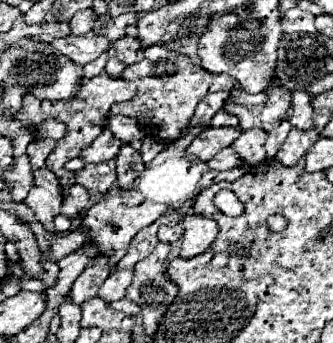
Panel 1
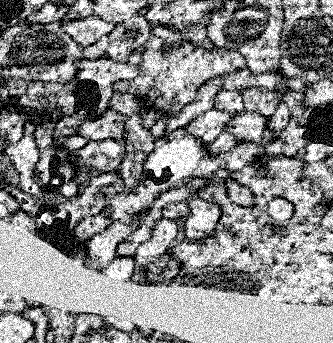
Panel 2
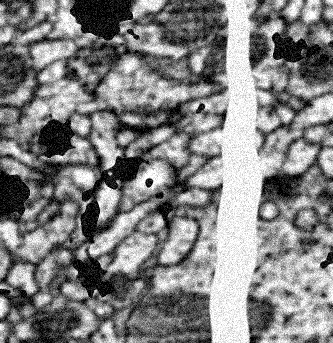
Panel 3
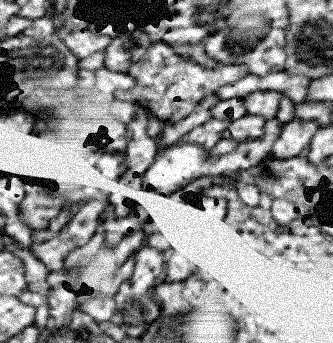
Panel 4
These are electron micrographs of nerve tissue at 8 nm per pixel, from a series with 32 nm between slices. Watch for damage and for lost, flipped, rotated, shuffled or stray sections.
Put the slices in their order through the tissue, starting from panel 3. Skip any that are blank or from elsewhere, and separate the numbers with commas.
3, 4, 2, 1

